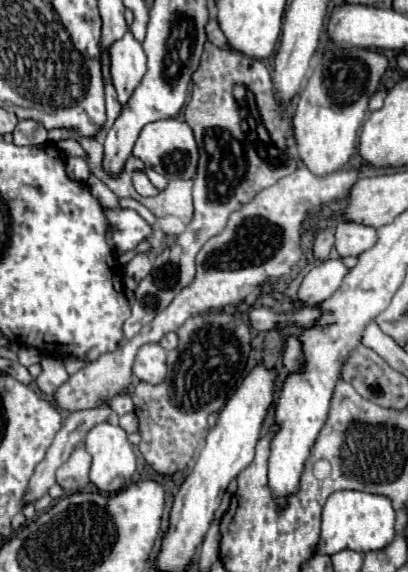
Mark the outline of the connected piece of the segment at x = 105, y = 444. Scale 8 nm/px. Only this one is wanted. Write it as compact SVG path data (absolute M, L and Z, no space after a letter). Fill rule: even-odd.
M98 423L94 425L88 435L84 437L84 447L92 455L92 467L90 467L90 481L102 491L102 493L116 493L128 485L130 477L136 471L136 457L132 451L132 445L128 443L128 433L120 425L112 423Z

